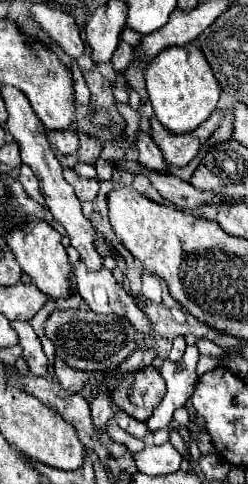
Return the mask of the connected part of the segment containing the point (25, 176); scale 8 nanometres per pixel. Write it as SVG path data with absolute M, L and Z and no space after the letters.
M22 165L22 167L20 167L20 177L18 177L18 181L22 183L24 191L26 191L36 203L40 203L42 207L46 207L46 201L44 201L44 197L42 197L42 193L40 193L38 181L36 181L32 169L28 169L28 165Z

